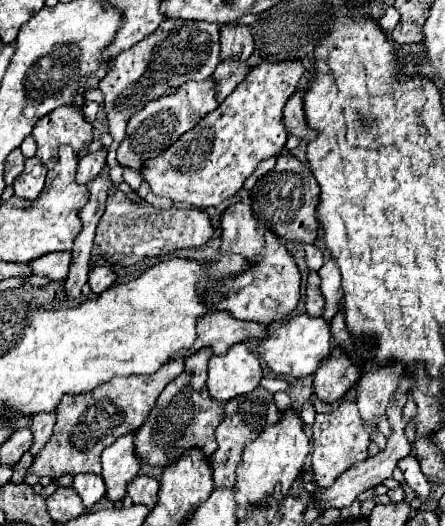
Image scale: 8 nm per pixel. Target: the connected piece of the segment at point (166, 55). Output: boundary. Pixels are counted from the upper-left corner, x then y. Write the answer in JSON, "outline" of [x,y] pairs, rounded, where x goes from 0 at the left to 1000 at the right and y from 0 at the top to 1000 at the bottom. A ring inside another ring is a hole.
{"outline":[[[369,36],[364,48],[333,70],[324,70],[301,89],[274,97],[261,112],[252,112],[247,139],[225,154],[225,173],[234,177],[234,207],[243,215],[247,257],[256,272],[243,279],[243,317],[256,352],[274,348],[274,317],[261,306],[261,283],[270,268],[283,260],[283,238],[297,215],[315,211],[333,192],[369,181],[373,169],[400,165],[418,154],[458,154],[467,150],[485,124],[494,120],[494,51],[485,44],[449,44],[449,40],[387,40]]]}

